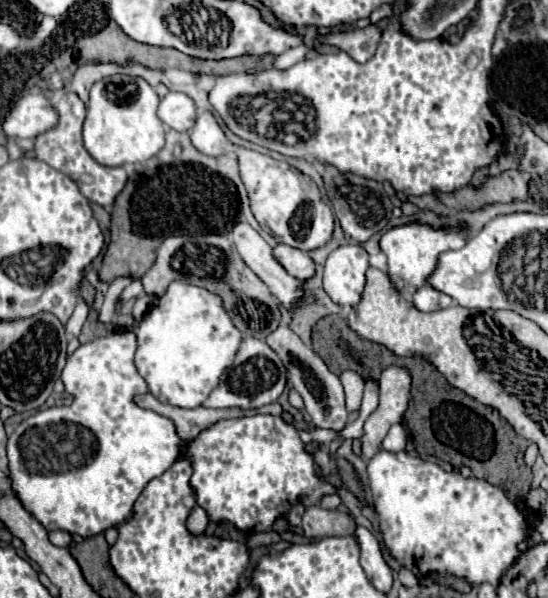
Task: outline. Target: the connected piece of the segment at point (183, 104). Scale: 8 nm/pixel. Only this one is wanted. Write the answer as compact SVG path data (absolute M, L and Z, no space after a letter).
M168 92L158 106L158 118L172 130L188 132L196 122L196 106L182 92Z

